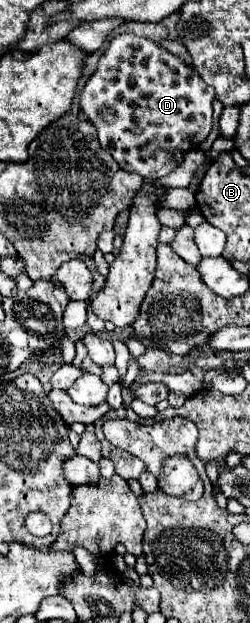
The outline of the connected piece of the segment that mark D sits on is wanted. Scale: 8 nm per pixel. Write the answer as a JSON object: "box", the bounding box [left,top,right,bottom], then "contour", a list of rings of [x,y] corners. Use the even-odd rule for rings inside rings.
{"box":[80,33,214,179],"contour":[[[122,33],[112,37],[98,61],[94,75],[86,81],[80,93],[80,109],[96,127],[100,147],[110,151],[122,171],[138,173],[144,179],[160,179],[184,161],[184,153],[198,149],[198,145],[208,137],[214,125],[214,99],[214,89],[202,83],[202,77],[180,57],[146,37]]]}

